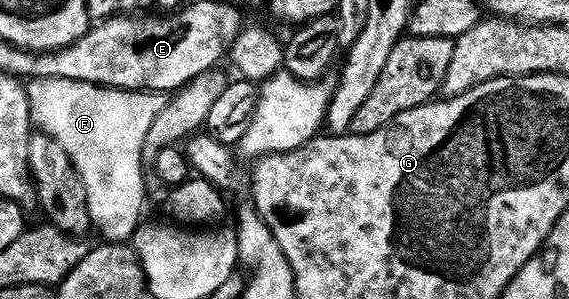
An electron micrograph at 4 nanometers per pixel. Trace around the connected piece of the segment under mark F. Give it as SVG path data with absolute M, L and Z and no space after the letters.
M37 79L29 82L27 89L33 124L43 134L58 141L62 149L66 149L70 161L82 177L93 224L104 230L103 238L107 242L129 242L142 222L140 214L148 199L148 187L144 184L146 172L142 167L142 145L146 142L146 135L154 125L155 118L164 109L165 96L150 91L119 91L113 87L95 87L89 83L75 83L65 79Z

